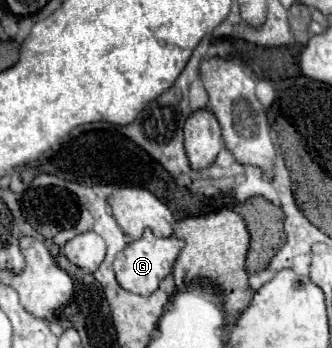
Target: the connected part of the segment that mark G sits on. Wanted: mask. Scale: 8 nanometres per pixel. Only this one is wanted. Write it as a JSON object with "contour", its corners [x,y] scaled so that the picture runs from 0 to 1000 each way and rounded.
{"contour":[[[434,664],[434,675],[392,704],[380,704],[343,744],[343,784],[361,825],[373,825],[392,842],[410,848],[458,848],[482,807],[518,784],[524,750],[536,744],[542,721],[554,710],[554,693],[536,681],[470,681],[458,664]]]}

